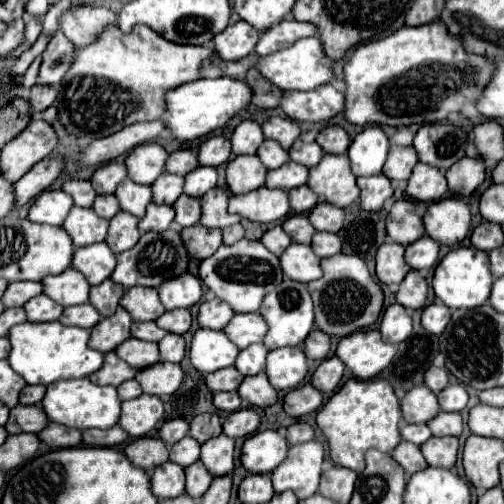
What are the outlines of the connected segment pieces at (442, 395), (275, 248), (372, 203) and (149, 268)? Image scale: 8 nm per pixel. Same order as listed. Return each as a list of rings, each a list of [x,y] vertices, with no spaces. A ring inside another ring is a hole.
[[[448,385],[438,393],[442,411],[462,411],[468,403],[468,393],[464,385]]]
[[[276,225],[276,227],[270,229],[270,231],[266,231],[260,241],[262,241],[264,247],[268,247],[268,251],[272,251],[276,257],[280,257],[282,251],[292,243],[292,239],[282,231],[280,225]]]
[[[372,175],[372,177],[358,177],[360,187],[360,205],[366,211],[380,211],[386,199],[392,197],[394,189],[386,175]]]
[[[168,229],[162,233],[148,231],[140,237],[140,241],[132,249],[118,255],[118,265],[112,271],[110,279],[116,281],[118,285],[126,287],[126,289],[134,287],[134,285],[160,287],[164,281],[182,275],[188,269],[188,263],[190,263],[190,257],[188,257],[188,251],[184,249],[184,245],[180,241],[178,231],[174,231],[174,229]]]

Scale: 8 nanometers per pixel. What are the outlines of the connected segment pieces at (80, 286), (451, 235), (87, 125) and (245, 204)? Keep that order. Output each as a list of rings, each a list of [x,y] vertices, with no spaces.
[[[68,267],[68,271],[60,275],[48,275],[48,279],[42,279],[42,287],[42,293],[48,295],[52,301],[60,303],[62,307],[88,303],[90,285],[84,275],[78,273],[74,267]]]
[[[458,197],[436,201],[424,213],[424,229],[442,245],[458,245],[470,231],[470,209]]]
[[[136,25],[132,33],[108,27],[96,43],[76,51],[76,59],[62,79],[64,85],[60,85],[58,97],[58,111],[68,117],[58,119],[68,133],[86,139],[108,137],[126,125],[160,119],[164,115],[166,91],[200,79],[202,61],[214,53],[212,47],[172,43],[144,25]]]
[[[260,187],[252,193],[232,195],[228,211],[238,213],[256,223],[272,223],[272,221],[282,221],[292,209],[286,191]]]

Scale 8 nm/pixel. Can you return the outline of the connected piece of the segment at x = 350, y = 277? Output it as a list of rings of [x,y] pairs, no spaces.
[[[334,255],[322,261],[322,277],[308,283],[308,291],[314,301],[314,325],[328,333],[346,337],[354,331],[360,331],[364,327],[370,327],[376,323],[380,311],[382,311],[382,289],[380,285],[370,277],[370,271],[366,263],[356,255]]]

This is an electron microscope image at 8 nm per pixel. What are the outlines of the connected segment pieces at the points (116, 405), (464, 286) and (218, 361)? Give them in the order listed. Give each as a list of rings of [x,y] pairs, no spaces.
[[[88,377],[84,379],[60,379],[48,385],[48,391],[42,399],[42,409],[50,421],[62,423],[74,429],[108,429],[118,423],[120,417],[120,399],[116,387],[100,387]]]
[[[458,247],[452,249],[436,267],[432,289],[436,297],[450,309],[464,309],[464,307],[480,307],[488,301],[490,289],[492,289],[494,277],[490,273],[490,261],[488,253],[478,251],[474,247]]]
[[[198,329],[192,335],[190,361],[196,371],[208,375],[212,371],[234,365],[238,351],[240,349],[224,335],[224,331]]]

